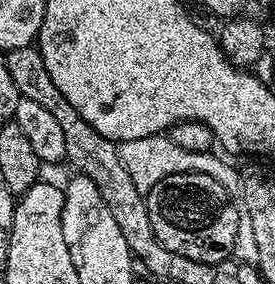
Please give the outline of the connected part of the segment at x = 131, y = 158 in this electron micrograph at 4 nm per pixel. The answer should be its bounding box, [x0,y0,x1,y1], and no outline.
[118,133,241,195]

